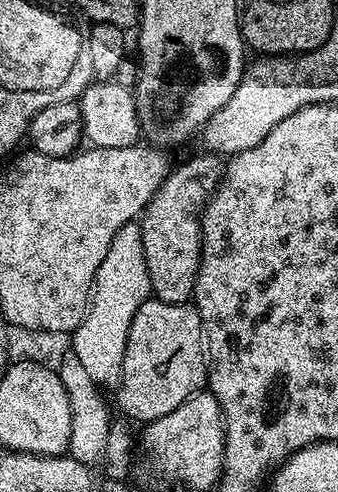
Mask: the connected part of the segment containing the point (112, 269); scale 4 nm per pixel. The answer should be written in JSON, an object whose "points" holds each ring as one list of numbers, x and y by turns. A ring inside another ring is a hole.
{"points":[[129,221,112,239,108,255,94,276,94,292,86,310,86,318,72,334,72,352,85,370,103,390,117,390,124,371,124,347,136,311,151,296,148,267,144,263,144,239,138,221]]}

